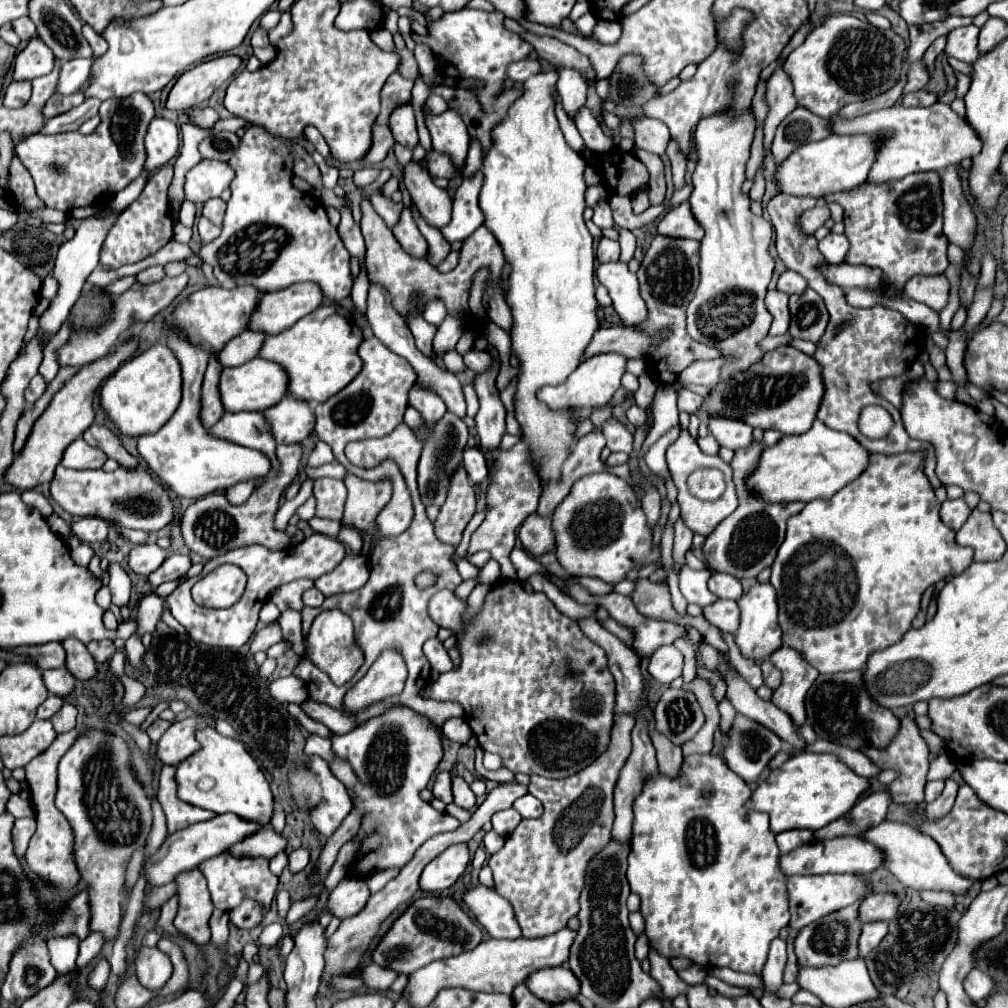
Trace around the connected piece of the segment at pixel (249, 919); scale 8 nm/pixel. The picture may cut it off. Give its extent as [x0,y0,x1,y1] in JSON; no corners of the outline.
[231,899,263,929]

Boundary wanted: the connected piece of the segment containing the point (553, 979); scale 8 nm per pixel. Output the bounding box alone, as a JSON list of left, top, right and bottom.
[525,967,581,1003]

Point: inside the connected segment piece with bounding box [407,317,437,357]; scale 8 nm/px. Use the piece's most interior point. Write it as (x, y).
(423, 332)

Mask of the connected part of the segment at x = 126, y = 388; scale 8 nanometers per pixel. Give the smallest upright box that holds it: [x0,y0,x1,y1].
[101,343,181,437]

